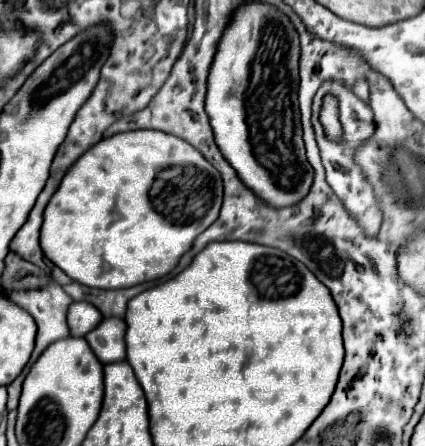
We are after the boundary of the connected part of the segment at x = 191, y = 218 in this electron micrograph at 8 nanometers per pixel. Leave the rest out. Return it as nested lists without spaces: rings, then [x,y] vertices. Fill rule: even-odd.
[[[130,130],[130,132],[114,134],[110,138],[100,140],[88,152],[84,152],[80,156],[80,160],[76,160],[76,164],[72,164],[72,168],[66,172],[64,180],[60,182],[58,190],[52,194],[52,200],[48,202],[48,206],[44,210],[44,224],[42,224],[42,230],[40,230],[40,248],[42,248],[44,256],[54,266],[58,266],[66,276],[70,276],[72,280],[76,280],[76,282],[80,282],[88,288],[102,288],[102,290],[130,288],[130,286],[136,286],[136,284],[142,284],[142,282],[162,278],[168,272],[172,272],[176,268],[178,260],[182,258],[182,254],[188,252],[188,248],[192,246],[196,236],[202,234],[218,218],[220,206],[222,206],[222,178],[220,178],[220,172],[194,146],[190,146],[182,138],[176,138],[176,136],[160,132],[160,130]]]

